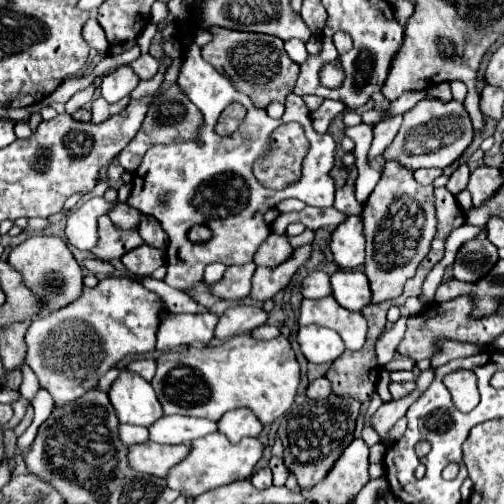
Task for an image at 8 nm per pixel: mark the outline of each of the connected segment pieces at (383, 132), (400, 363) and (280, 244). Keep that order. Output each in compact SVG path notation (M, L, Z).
M394 116L394 118L388 118L380 124L376 124L374 128L374 142L372 142L372 148L370 148L370 158L382 154L386 150L386 146L394 140L394 136L398 134L398 128L402 124L402 116Z
M402 357L400 359L392 360L386 364L383 368L390 372L396 370L412 370L416 365L416 362L408 357Z
M272 232L268 236L266 244L262 244L262 248L258 248L258 252L254 254L254 264L274 268L274 266L280 266L282 262L286 262L292 256L292 252L294 252L294 248L290 246L288 238Z

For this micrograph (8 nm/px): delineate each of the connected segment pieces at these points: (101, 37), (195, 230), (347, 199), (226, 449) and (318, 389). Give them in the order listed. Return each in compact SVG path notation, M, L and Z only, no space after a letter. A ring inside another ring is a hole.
M90 18L86 24L84 24L84 28L82 28L82 38L88 42L88 46L92 46L92 48L96 48L98 52L106 52L108 50L108 40L106 40L106 34L104 34L104 30L102 30L102 26L98 24L98 20L94 20L94 18Z
M198 224L198 226L192 226L192 228L190 228L188 238L190 238L190 242L194 242L194 244L198 244L198 242L206 242L206 240L212 238L212 230L210 230L208 226Z
M345 184L335 193L333 206L345 215L356 215L362 211L362 205L355 198L355 186Z
M220 432L204 436L202 440L194 440L194 444L190 448L192 448L190 456L182 464L178 464L178 468L174 468L170 472L166 482L172 490L178 490L180 494L192 496L192 498L202 492L224 486L224 484L248 480L254 472L254 466L258 464L258 460L264 454L264 444L258 438L242 438L238 444L232 444Z
M316 378L314 382L310 382L310 386L306 390L306 396L312 400L322 400L330 394L332 394L332 386L330 386L328 378Z

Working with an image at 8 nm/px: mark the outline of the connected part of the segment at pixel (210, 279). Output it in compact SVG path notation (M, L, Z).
M212 263L206 266L204 270L204 281L213 284L222 279L226 268L222 263Z

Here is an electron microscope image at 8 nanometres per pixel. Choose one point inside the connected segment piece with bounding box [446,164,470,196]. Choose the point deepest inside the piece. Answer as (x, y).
(459, 180)

